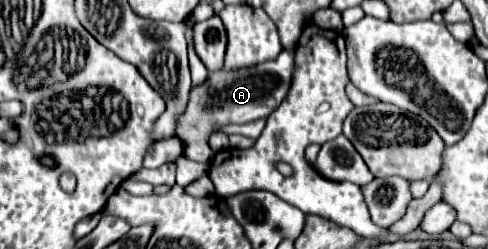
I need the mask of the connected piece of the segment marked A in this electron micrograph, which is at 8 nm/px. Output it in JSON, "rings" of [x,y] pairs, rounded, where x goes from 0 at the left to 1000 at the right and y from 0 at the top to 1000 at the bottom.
{"rings":[[[576,205],[568,237],[543,245],[535,261],[518,261],[514,277],[449,277],[445,293],[428,293],[428,309],[391,357],[387,390],[387,438],[371,454],[371,502],[363,502],[363,558],[375,566],[379,614],[375,631],[404,647],[404,655],[428,655],[436,631],[436,606],[428,590],[428,550],[453,518],[453,502],[473,502],[473,494],[510,494],[523,478],[543,478],[551,470],[572,414],[584,398],[592,341],[596,341],[596,301],[600,301],[600,205]]]}

